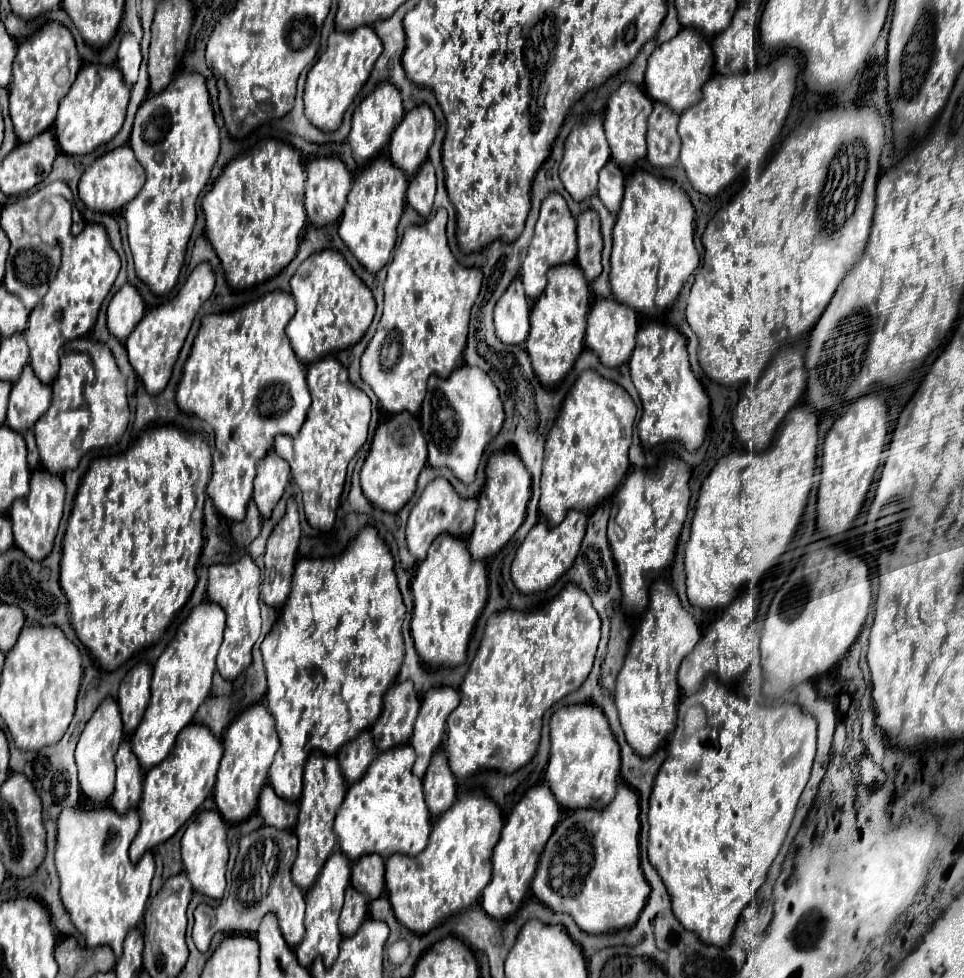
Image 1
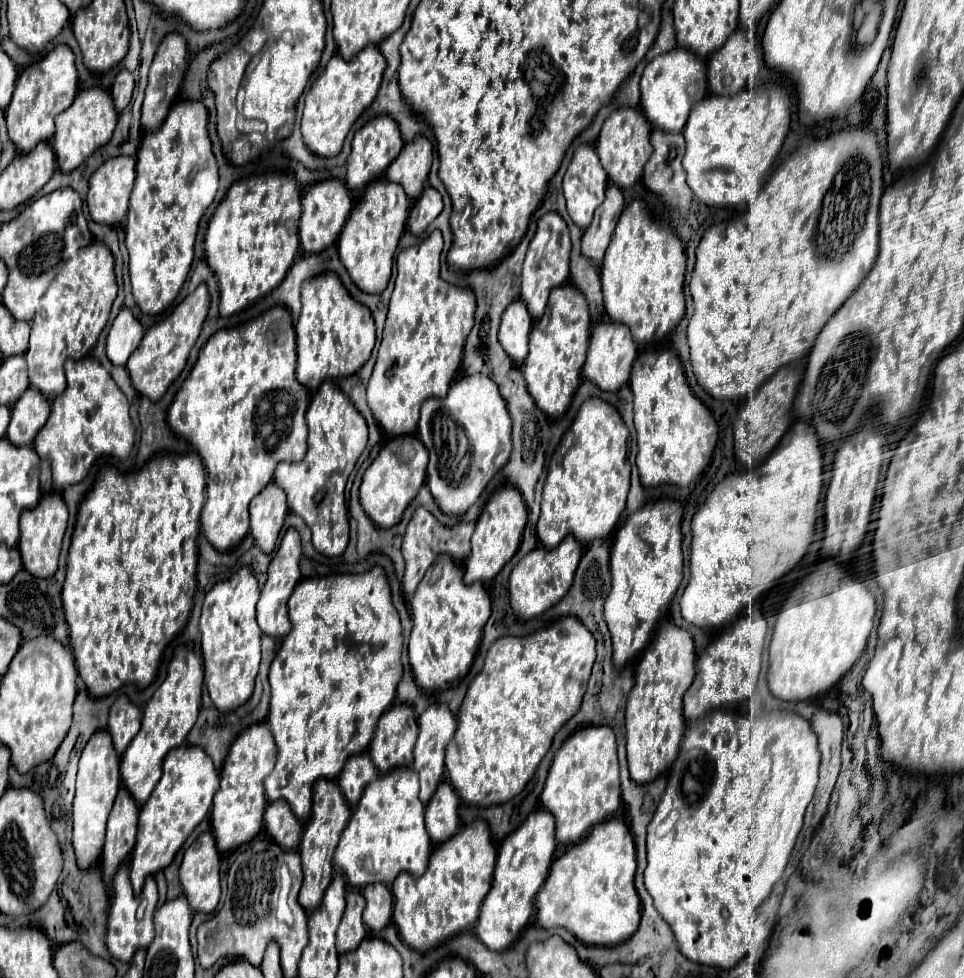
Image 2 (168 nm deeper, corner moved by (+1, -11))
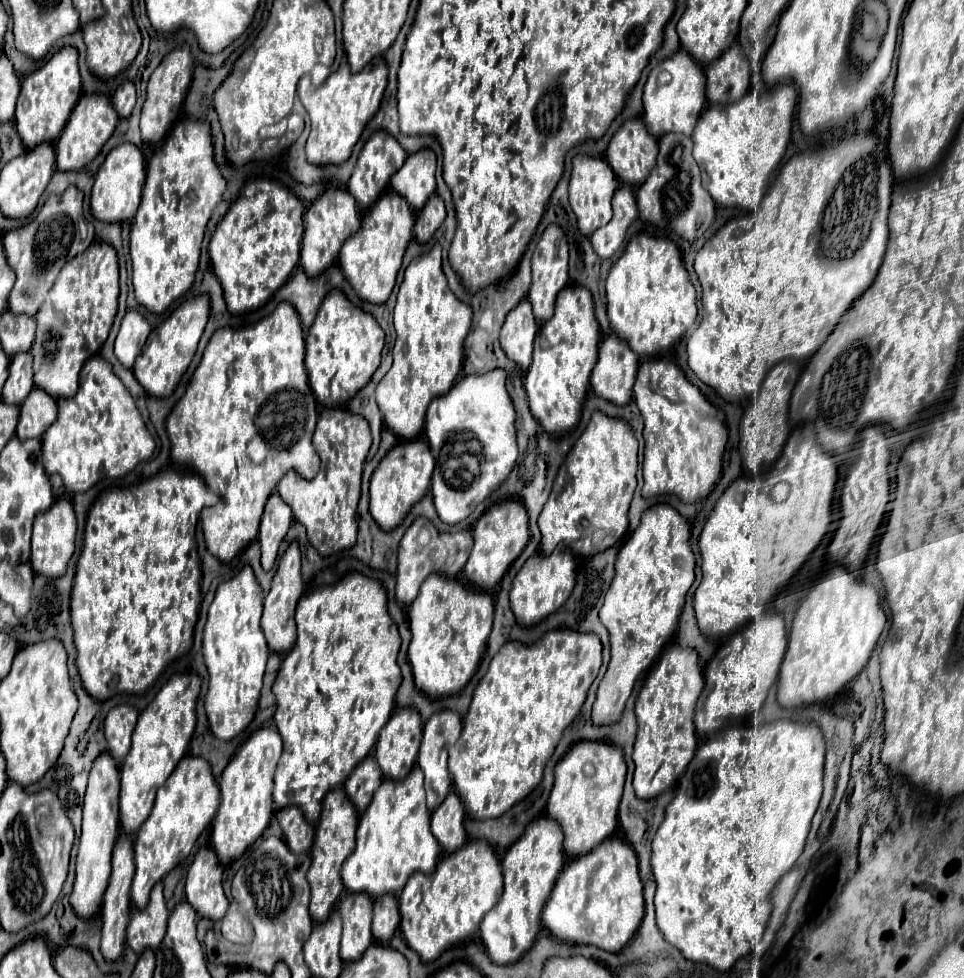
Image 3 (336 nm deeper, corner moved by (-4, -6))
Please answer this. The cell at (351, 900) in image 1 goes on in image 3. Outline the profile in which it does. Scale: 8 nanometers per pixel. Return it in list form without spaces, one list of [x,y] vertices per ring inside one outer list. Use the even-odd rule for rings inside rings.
[[[347,894],[339,902],[339,914],[343,918],[343,936],[341,936],[341,958],[353,962],[373,944],[371,936],[371,918],[373,918],[373,900],[367,894]]]

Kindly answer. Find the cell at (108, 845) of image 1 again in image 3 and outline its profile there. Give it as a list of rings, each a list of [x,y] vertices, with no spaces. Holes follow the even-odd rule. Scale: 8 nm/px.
[[[159,882],[151,890],[151,898],[145,910],[133,910],[127,926],[127,946],[131,946],[137,954],[145,948],[157,948],[165,938],[169,910],[163,898],[163,884]]]

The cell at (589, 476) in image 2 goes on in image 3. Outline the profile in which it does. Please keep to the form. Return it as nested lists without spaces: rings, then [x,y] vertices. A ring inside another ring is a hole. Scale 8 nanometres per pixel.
[[[593,412],[585,432],[575,442],[563,466],[559,468],[553,492],[543,506],[543,512],[539,514],[539,530],[543,534],[541,554],[551,554],[559,544],[565,544],[573,550],[575,556],[593,558],[595,554],[611,548],[627,532],[629,526],[627,510],[633,498],[633,490],[637,486],[635,472],[637,472],[637,440],[631,426],[625,420],[609,418],[603,412]]]

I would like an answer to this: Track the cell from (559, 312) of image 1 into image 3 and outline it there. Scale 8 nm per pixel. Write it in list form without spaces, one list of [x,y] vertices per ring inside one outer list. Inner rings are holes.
[[[575,284],[565,286],[557,296],[553,318],[541,326],[535,338],[533,362],[525,376],[529,410],[547,434],[559,436],[561,432],[575,428],[579,422],[583,402],[589,392],[589,374],[597,362],[599,342],[601,332],[589,290]]]

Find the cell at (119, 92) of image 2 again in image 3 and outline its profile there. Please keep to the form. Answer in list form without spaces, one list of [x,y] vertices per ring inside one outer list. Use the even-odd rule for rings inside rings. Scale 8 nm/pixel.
[[[123,82],[115,94],[113,94],[113,106],[119,114],[119,118],[129,118],[133,106],[135,106],[135,84],[133,82]]]

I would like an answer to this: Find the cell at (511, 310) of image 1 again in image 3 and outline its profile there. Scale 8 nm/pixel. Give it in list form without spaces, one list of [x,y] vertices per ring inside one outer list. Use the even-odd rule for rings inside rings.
[[[527,298],[521,300],[517,308],[513,308],[507,314],[505,324],[501,328],[501,348],[523,370],[531,366],[533,340],[537,336],[537,330],[539,330],[539,324],[533,318],[531,304]]]

